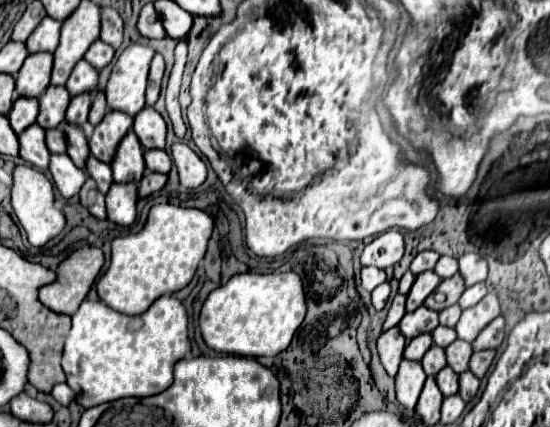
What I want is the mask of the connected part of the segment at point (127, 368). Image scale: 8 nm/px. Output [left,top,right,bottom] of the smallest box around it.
[61,295,189,409]

